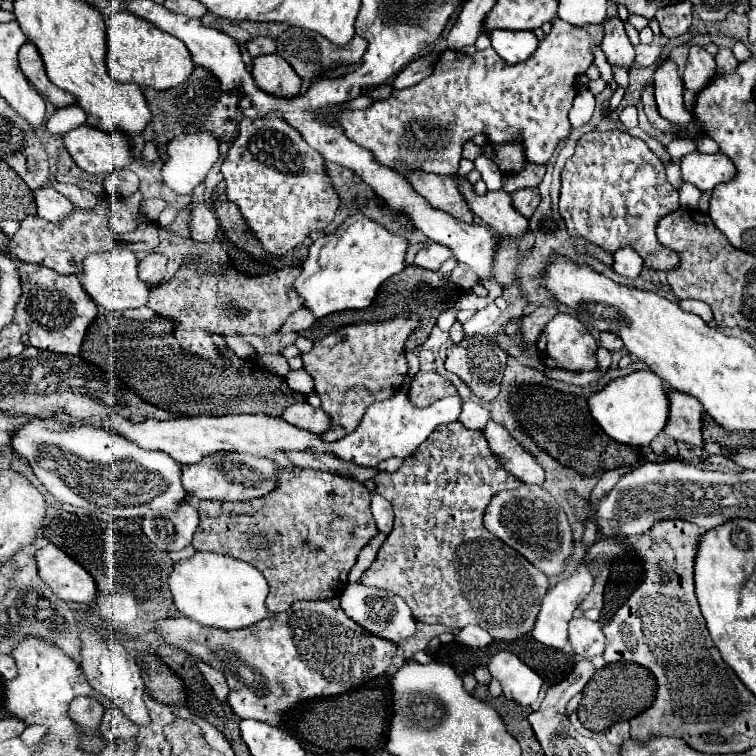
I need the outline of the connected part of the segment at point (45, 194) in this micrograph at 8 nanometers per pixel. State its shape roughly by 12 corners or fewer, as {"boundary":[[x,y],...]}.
{"boundary":[[51,187],[33,191],[37,215],[59,221],[73,211],[67,197]]}

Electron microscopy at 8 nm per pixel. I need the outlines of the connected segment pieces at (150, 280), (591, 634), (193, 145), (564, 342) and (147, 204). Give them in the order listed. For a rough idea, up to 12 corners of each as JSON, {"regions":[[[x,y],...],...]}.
{"regions":[[[151,253],[139,261],[139,277],[147,285],[163,279],[167,259]],[[599,621],[569,623],[573,651],[585,659],[601,655],[605,637]],[[211,131],[165,145],[163,183],[189,195],[219,159]],[[557,313],[541,333],[547,367],[597,369],[597,343],[569,313]],[[145,199],[141,211],[157,221],[159,213],[167,207],[163,199]]]}

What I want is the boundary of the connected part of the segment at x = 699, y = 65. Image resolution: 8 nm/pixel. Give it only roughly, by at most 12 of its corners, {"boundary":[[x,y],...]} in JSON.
{"boundary":[[689,49],[685,89],[699,93],[716,73],[713,55]]}

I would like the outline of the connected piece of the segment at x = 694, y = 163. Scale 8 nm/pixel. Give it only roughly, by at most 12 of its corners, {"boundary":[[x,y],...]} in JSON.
{"boundary":[[689,153],[681,177],[701,191],[713,191],[735,177],[723,153]]}

